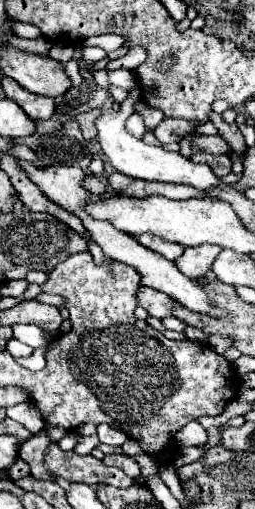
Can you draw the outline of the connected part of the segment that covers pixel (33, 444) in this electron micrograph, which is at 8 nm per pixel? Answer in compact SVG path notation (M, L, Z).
M47 428L33 434L27 442L23 442L19 450L19 458L25 460L31 468L31 476L37 480L55 480L55 474L51 474L45 466L45 450L51 446L51 438L47 434Z

